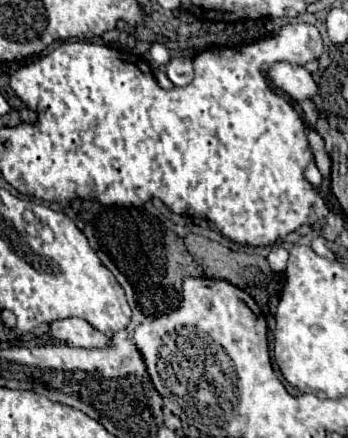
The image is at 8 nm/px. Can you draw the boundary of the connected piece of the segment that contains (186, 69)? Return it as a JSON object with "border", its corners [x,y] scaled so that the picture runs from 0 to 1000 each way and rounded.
{"border":[[[491,132],[480,146],[480,178],[503,196],[537,196],[555,183],[555,146],[543,132]]]}

